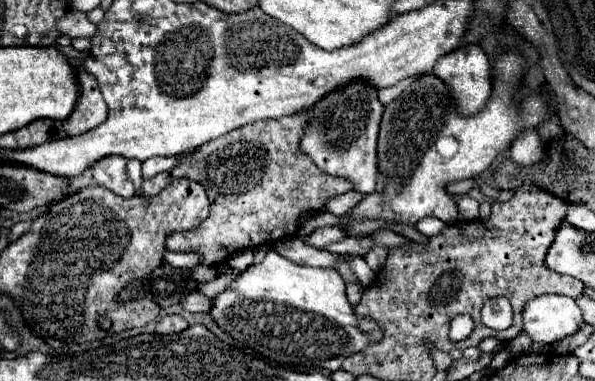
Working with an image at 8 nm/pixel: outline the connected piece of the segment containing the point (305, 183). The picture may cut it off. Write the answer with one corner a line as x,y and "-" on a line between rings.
300,112
278,120
258,120
254,124
242,126
222,138
216,138
214,142
202,144
198,150
182,158
182,162
178,162
172,170
166,170
150,180
144,180
142,190
146,196
156,196
162,188
168,186
168,180
182,176
204,184
206,194
210,198
210,216
202,222
202,226
190,232
188,244
190,250
198,250
204,256
206,266
226,262
236,250
258,248
264,244
274,244
284,238
292,238
296,234
296,226
302,222
302,214
322,212
330,198
340,196
352,190
354,186
348,178
328,176
320,168
316,168
316,164
300,150
300,138
310,118
312,118
310,112

